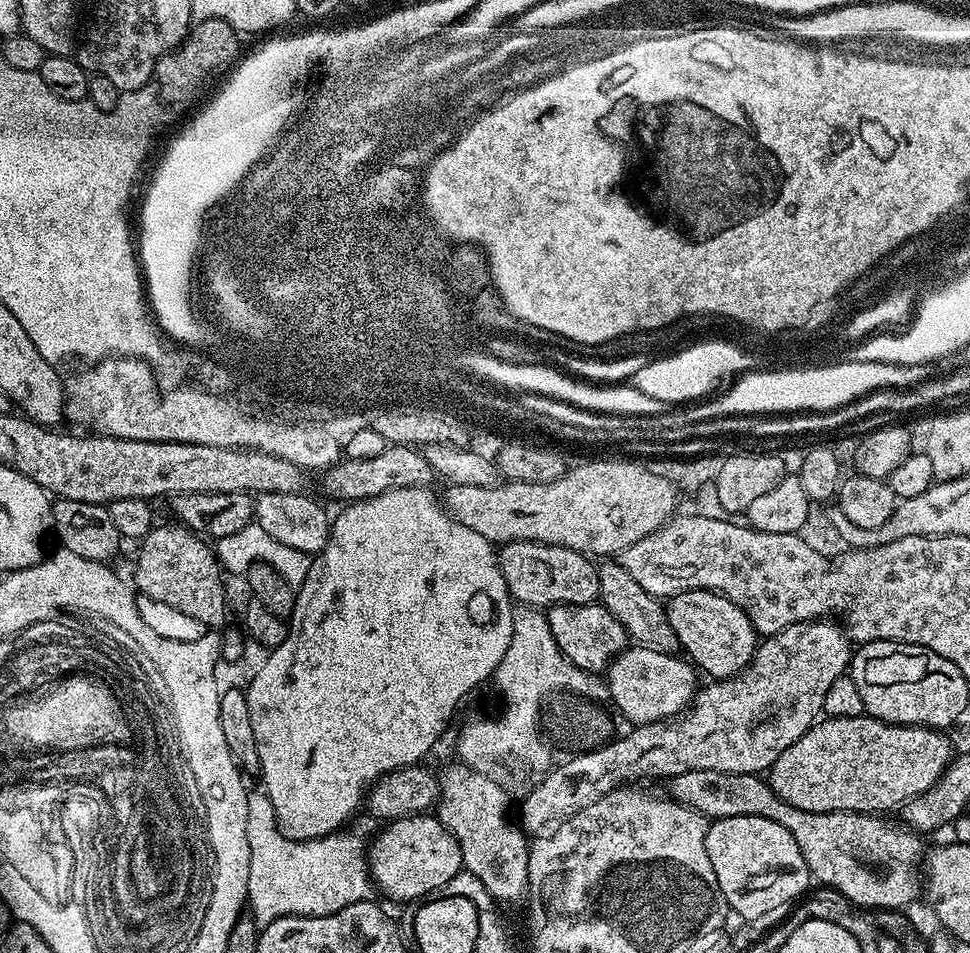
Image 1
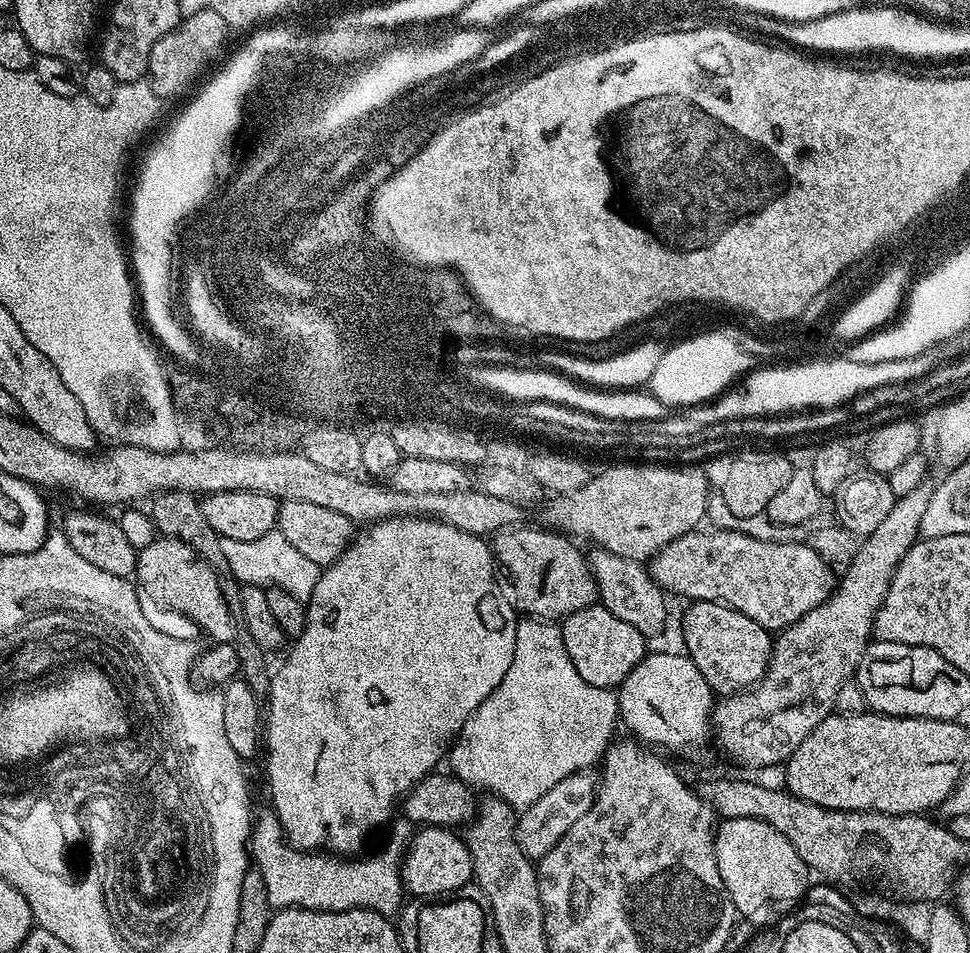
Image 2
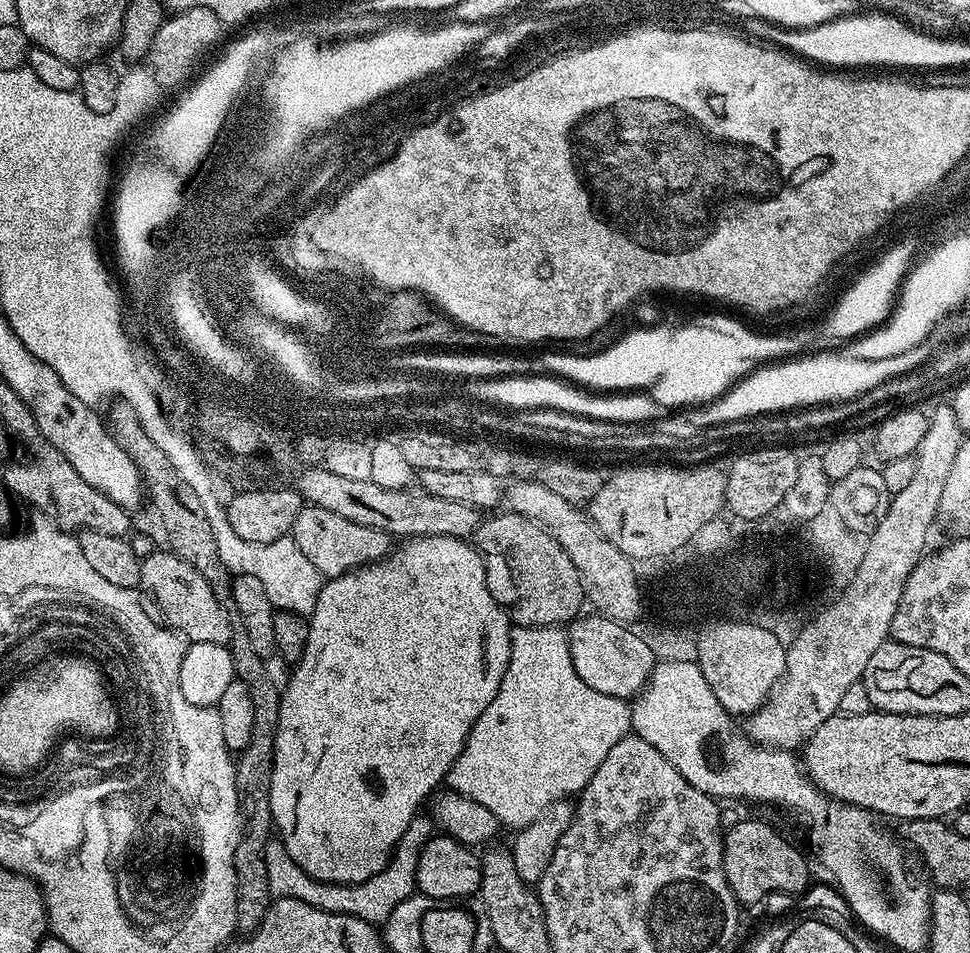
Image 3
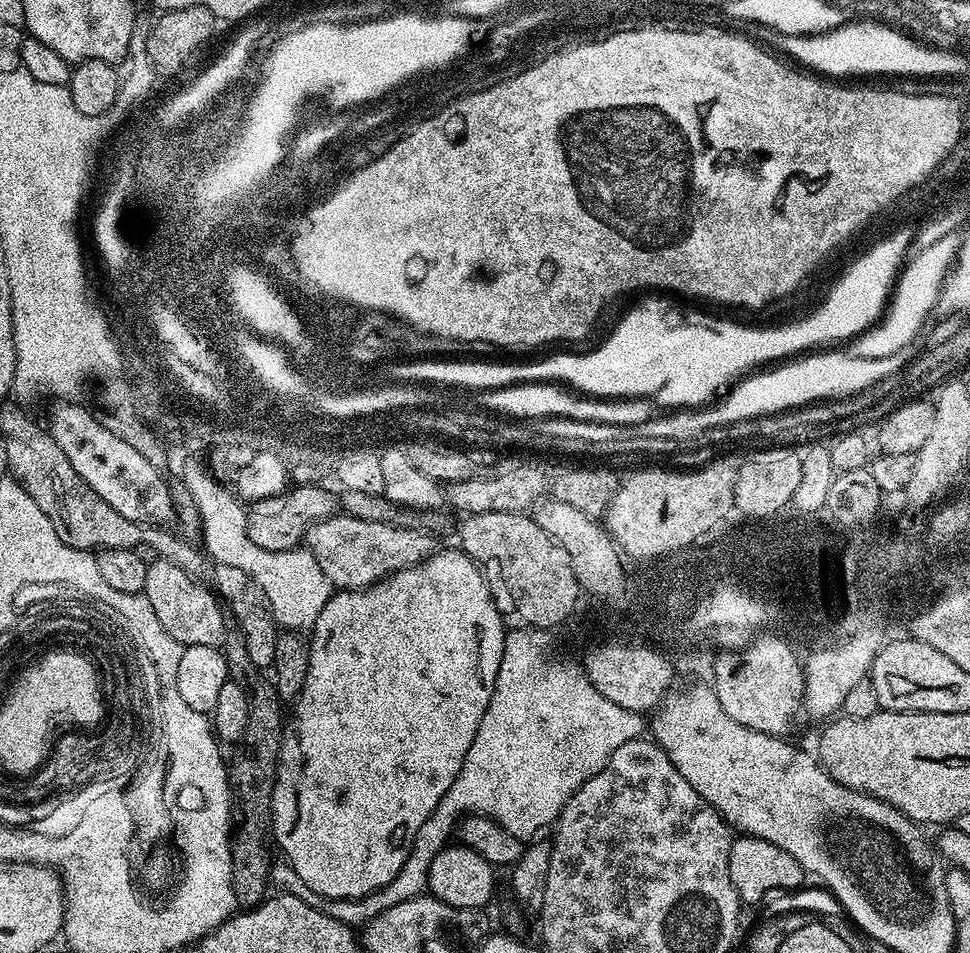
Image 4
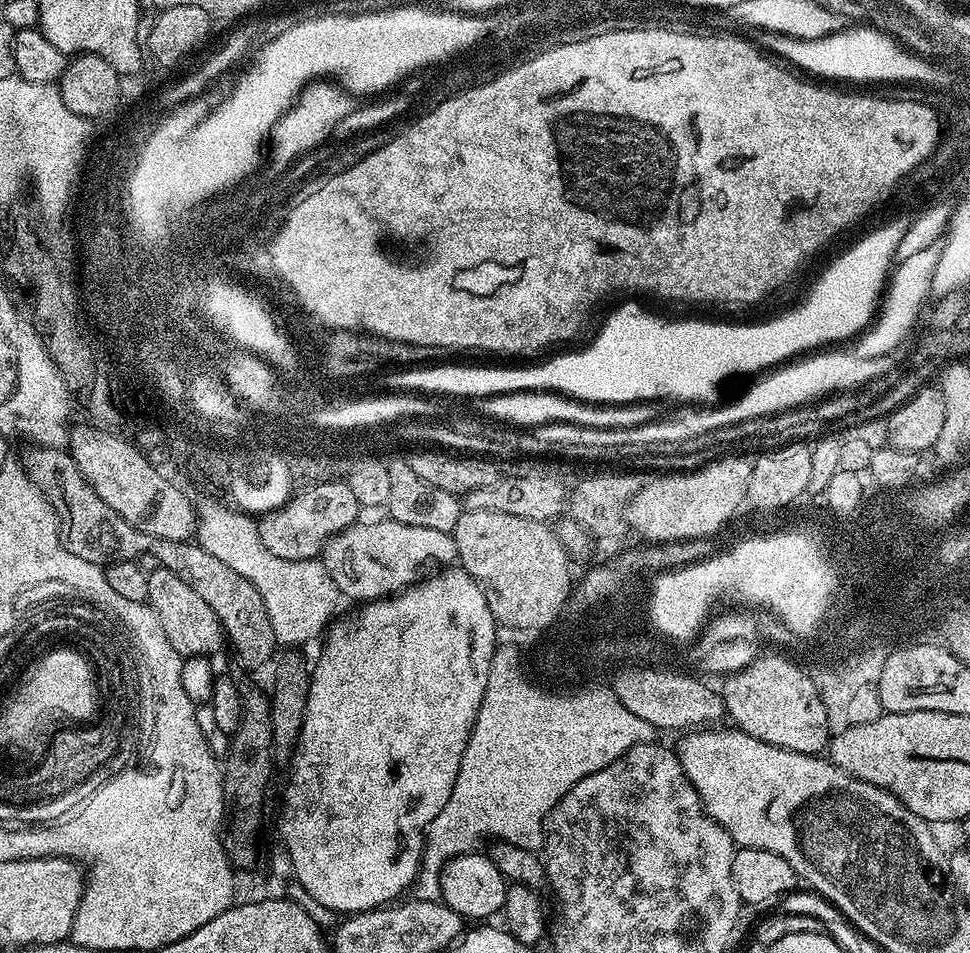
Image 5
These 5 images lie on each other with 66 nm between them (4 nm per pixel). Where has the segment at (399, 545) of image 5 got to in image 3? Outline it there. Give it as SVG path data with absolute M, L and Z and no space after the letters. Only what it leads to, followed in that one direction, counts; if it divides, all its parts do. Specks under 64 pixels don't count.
M311 506L301 507L292 527L290 539L298 550L302 550L310 558L324 578L341 576L381 559L389 551L390 543L390 537L386 532L379 532L377 528L358 526L358 522L350 522L350 518L341 518L339 514L330 514L330 510Z

